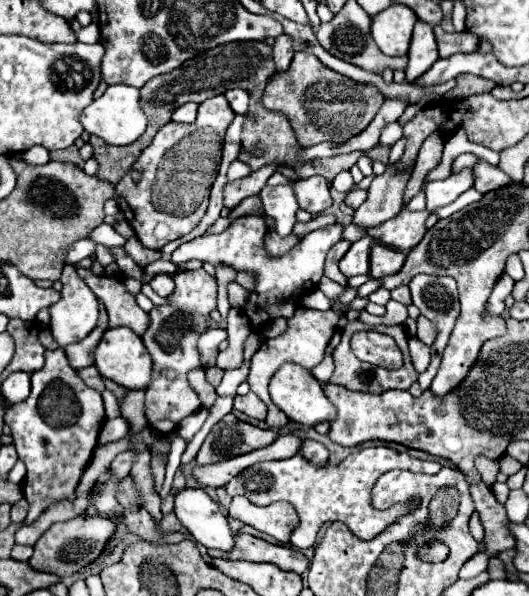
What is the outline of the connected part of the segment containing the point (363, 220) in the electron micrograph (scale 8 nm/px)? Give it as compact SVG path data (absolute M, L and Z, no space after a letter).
M387 164L385 172L373 178L367 200L355 210L353 222L363 228L371 228L397 216L403 208L403 192L411 172L411 166L399 170L397 164Z

